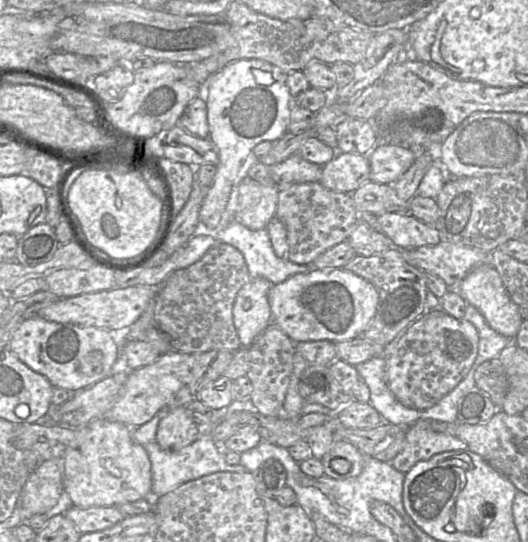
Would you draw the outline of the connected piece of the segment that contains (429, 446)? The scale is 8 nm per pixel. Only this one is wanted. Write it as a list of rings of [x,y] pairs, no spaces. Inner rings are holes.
[[[419,419],[406,429],[404,446],[390,463],[396,470],[406,474],[419,461],[428,460],[442,452],[466,449],[467,444],[463,440],[450,434],[436,432],[431,427],[431,420]]]

